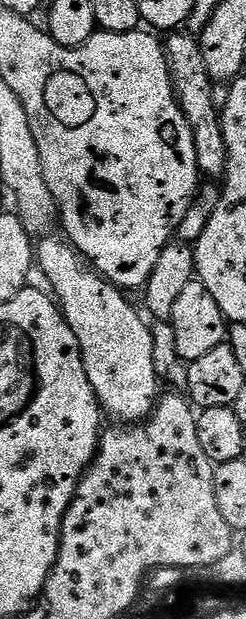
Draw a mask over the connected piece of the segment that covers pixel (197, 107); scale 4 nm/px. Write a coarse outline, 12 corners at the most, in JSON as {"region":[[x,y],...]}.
{"region":[[168,33],[175,99],[193,132],[199,173],[227,172],[221,110],[198,37]]}

